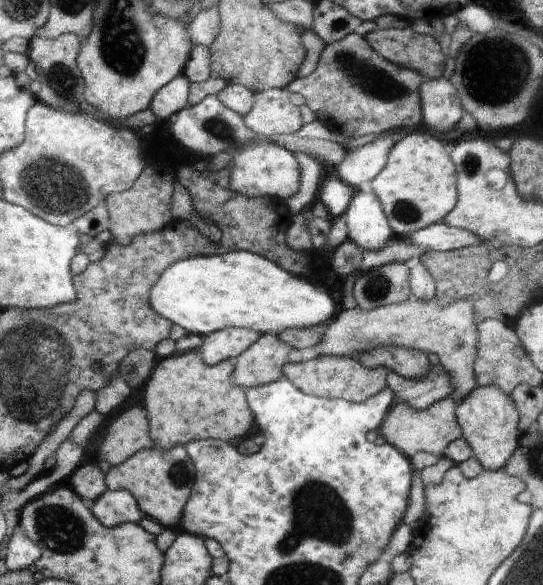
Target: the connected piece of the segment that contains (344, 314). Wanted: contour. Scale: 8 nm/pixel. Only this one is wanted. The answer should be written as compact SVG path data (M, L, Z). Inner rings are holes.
M408 300L396 306L384 306L376 310L344 309L336 318L328 321L321 328L323 340L321 341L320 355L349 356L350 353L363 353L372 346L406 346L414 350L434 352L451 379L453 389L460 392L461 400L468 397L477 387L475 378L474 360L478 356L478 321L474 320L474 306L472 302L456 302L456 306L440 306L434 300ZM458 334L458 338L456 338ZM456 342L456 354L454 354ZM456 358L456 360L454 360Z

